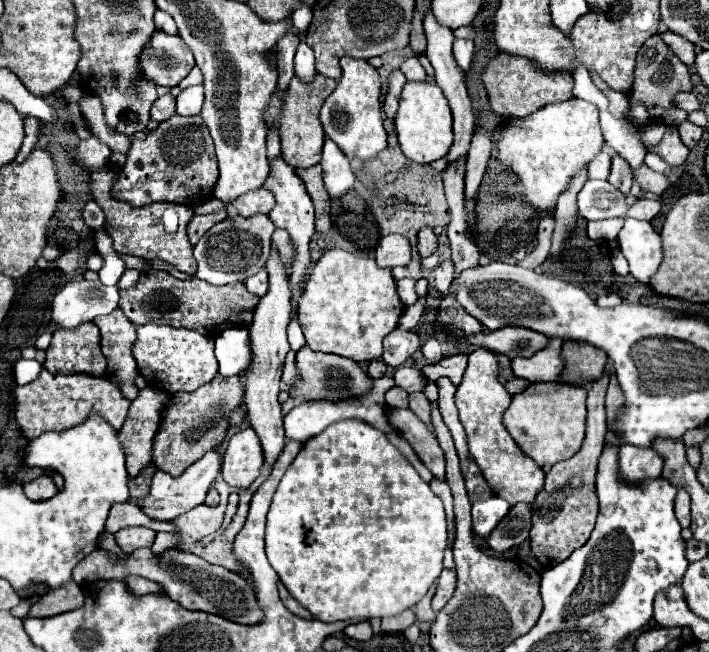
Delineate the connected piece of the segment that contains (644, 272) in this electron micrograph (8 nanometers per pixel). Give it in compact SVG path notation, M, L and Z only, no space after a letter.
M627 218L617 240L629 262L631 274L641 282L647 282L659 270L663 260L661 234L655 232L651 222Z

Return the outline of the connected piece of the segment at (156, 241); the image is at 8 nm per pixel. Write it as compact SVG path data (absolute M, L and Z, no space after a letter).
M101 168L91 172L91 182L89 188L93 192L95 202L103 208L105 212L105 232L113 240L113 248L119 254L131 254L143 260L155 260L161 258L163 262L175 266L177 270L193 276L197 270L197 262L193 258L193 248L187 238L187 224L193 218L193 210L183 204L167 204L167 202L155 202L149 206L131 206L129 202L115 200L111 196L111 188L119 170L117 168Z

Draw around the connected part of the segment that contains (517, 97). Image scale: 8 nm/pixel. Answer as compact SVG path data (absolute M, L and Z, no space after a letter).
M499 52L487 64L483 72L483 84L489 94L491 110L501 118L525 118L547 104L573 98L573 80L569 72L541 72L541 68L533 60L503 52Z

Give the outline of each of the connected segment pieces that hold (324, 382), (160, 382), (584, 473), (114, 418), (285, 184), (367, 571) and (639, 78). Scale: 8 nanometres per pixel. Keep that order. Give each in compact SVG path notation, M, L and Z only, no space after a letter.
M303 348L297 354L297 370L303 380L295 382L289 390L289 396L305 396L307 400L341 400L345 396L361 396L371 388L371 378L357 366L357 362L333 354L313 352L311 348Z
M159 324L137 326L137 342L133 346L133 354L139 366L139 372L145 376L151 388L175 392L193 392L199 386L213 380L217 374L217 358L213 354L213 340L189 330L189 328L173 328Z
M609 370L595 382L591 382L587 396L587 436L581 450L565 460L555 464L545 476L545 488L537 494L533 502L533 528L531 528L531 550L543 566L555 566L571 556L573 550L581 548L595 526L595 518L599 512L597 494L595 494L595 472L597 458L605 446L607 422L605 422L605 392L609 386Z
M41 370L39 378L29 382L27 386L15 388L15 420L27 440L39 438L43 432L63 432L67 428L83 424L89 416L103 416L117 432L121 430L129 400L121 392L121 384L113 378L105 376L89 376L89 374L51 374L49 370Z
M279 154L277 158L273 158L269 162L271 166L271 172L265 180L265 188L275 196L277 204L275 208L271 210L269 218L271 222L277 226L277 228L285 228L289 234L291 234L291 240L295 244L295 250L297 250L297 256L295 256L295 264L293 264L293 276L291 276L291 286L299 286L307 274L307 268L311 264L311 258L309 258L309 240L315 232L315 216L313 216L313 202L309 200L309 194L305 190L305 184L303 180L297 176L295 168L289 166L283 156Z
M357 418L341 420L307 440L281 478L267 516L265 548L291 596L321 622L395 616L415 606L443 570L445 510L381 430Z
M655 34L651 36L637 54L637 66L635 66L635 82L629 94L631 104L643 104L649 110L651 122L663 122L663 114L669 108L675 108L675 94L679 92L691 92L691 74L689 68L673 54L669 48L665 48L665 42Z

